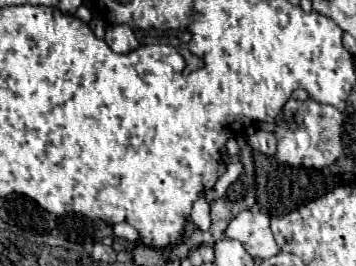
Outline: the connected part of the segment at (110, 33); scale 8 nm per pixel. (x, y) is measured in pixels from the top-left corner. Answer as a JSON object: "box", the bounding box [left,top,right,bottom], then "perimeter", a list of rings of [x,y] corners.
{"box":[105,25,139,53],"perimeter":[[[115,25],[107,27],[105,33],[105,43],[115,51],[115,53],[129,53],[139,47],[139,41],[129,25]]]}

